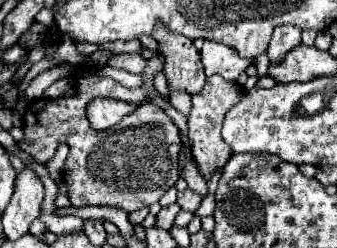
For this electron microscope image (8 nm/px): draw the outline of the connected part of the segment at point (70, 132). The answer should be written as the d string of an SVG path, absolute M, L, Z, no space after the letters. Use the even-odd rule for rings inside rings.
M154 57L148 65L148 71L144 73L146 85L142 89L128 89L110 77L98 77L94 69L82 69L76 78L76 93L66 95L60 99L38 99L30 103L30 109L24 115L24 139L16 141L20 151L28 153L32 161L46 165L60 143L66 143L70 147L70 155L66 159L64 167L64 183L68 187L68 195L72 205L86 207L86 205L108 205L124 209L126 213L132 213L142 207L150 207L152 203L158 203L160 197L174 187L178 181L178 151L180 151L180 133L178 127L172 123L172 119L156 105L146 103L148 91L152 91L152 79L154 71L164 67L164 57ZM94 97L110 97L126 103L136 103L136 109L132 113L132 137L112 137L114 131L94 131L86 119L86 105Z

